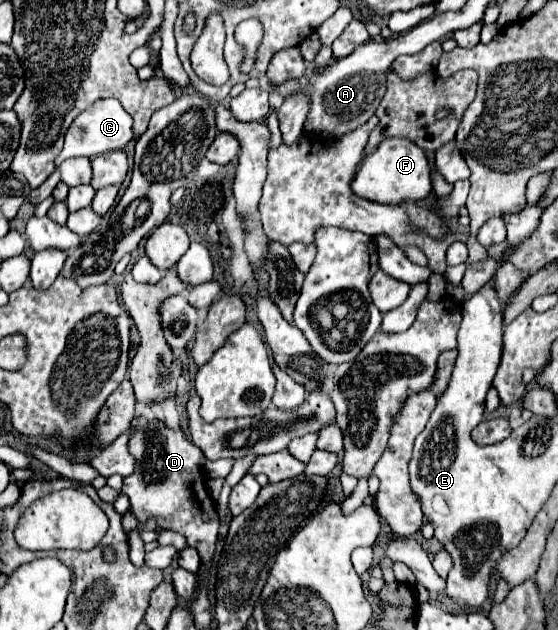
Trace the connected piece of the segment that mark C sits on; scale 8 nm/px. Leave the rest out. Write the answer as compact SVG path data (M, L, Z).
M98 99L88 109L84 109L74 119L70 129L66 131L64 149L62 149L60 157L56 159L56 163L60 165L64 159L72 159L72 157L94 157L94 155L102 155L108 151L120 151L132 139L134 139L132 117L124 111L120 101L118 99Z

